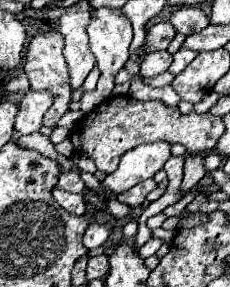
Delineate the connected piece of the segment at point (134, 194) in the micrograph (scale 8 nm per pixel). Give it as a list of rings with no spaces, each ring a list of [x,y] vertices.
[[[148,179],[144,183],[138,183],[136,187],[124,191],[124,195],[118,195],[118,201],[124,203],[124,205],[128,205],[128,207],[140,207],[142,201],[146,199],[146,195],[152,189],[156,189],[156,183],[154,183],[154,179]]]

